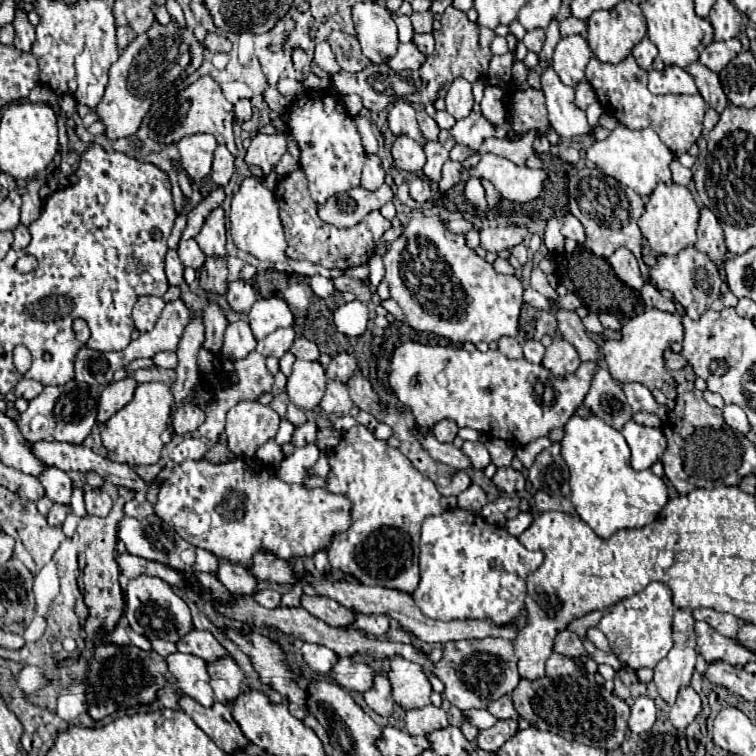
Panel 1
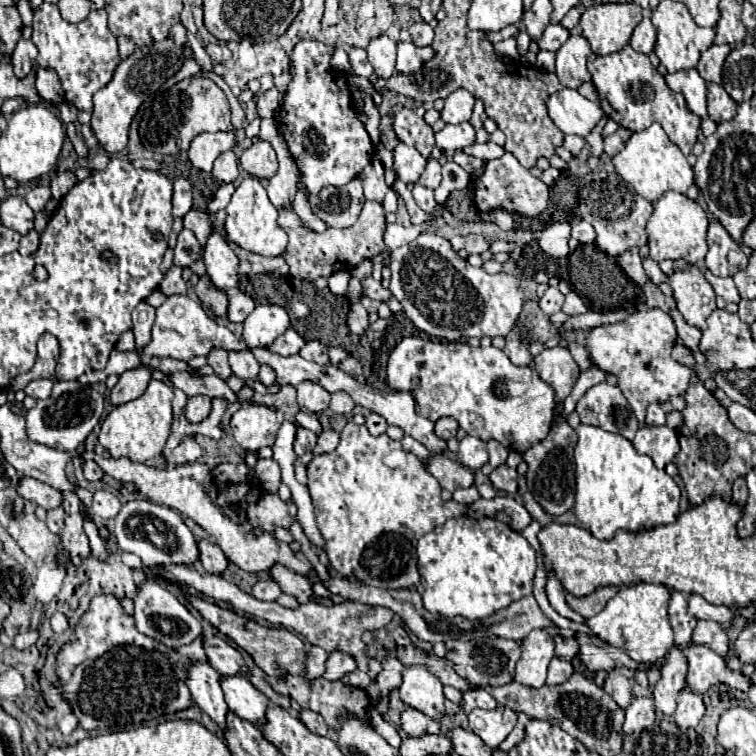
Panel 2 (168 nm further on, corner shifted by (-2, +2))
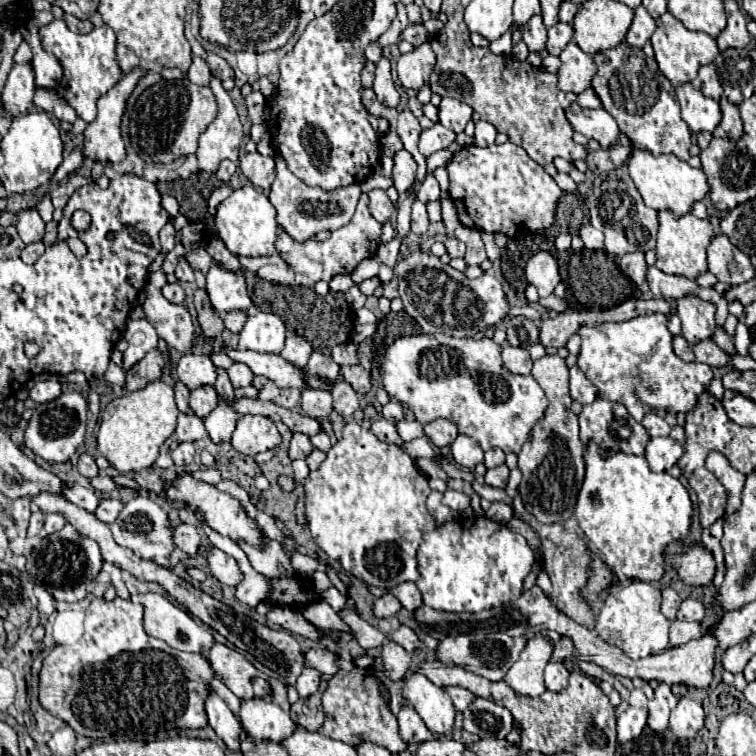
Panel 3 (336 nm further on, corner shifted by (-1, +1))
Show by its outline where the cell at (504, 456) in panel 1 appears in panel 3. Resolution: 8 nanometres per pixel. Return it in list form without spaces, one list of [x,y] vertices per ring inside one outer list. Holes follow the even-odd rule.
[[[490,449],[484,453],[484,465],[490,469],[490,467],[496,467],[496,465],[502,465],[504,463],[504,451],[502,449]]]

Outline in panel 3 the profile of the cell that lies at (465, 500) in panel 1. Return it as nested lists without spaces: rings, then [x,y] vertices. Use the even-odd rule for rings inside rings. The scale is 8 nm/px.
[[[446,489],[446,491],[444,491],[444,497],[442,497],[442,503],[448,505],[450,509],[462,513],[462,511],[466,511],[466,509],[470,507],[470,497],[468,497],[466,493],[462,493],[462,491]]]

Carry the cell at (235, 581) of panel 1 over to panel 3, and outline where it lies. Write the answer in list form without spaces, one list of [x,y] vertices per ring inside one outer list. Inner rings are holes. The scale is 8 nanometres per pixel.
[[[180,523],[178,527],[172,529],[172,539],[174,539],[174,545],[180,547],[188,555],[194,555],[198,551],[198,547],[202,545],[200,537],[196,533],[196,527],[186,525],[186,523]]]

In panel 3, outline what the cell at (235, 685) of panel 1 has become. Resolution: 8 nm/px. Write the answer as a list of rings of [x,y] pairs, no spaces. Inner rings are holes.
[[[272,699],[242,701],[240,721],[244,729],[260,741],[282,743],[296,729],[288,713],[284,713]]]

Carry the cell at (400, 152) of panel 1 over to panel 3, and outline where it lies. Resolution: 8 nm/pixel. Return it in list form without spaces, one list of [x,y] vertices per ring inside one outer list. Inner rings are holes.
[[[404,149],[398,151],[394,155],[394,171],[392,171],[392,181],[396,191],[400,195],[406,193],[414,185],[414,177],[416,177],[416,161],[408,151]]]

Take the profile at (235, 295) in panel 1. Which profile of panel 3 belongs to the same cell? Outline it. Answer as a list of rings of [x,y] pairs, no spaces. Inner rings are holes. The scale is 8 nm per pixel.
[[[242,311],[226,313],[226,315],[222,317],[224,327],[226,327],[226,329],[230,329],[232,333],[240,333],[240,331],[242,331],[242,327],[244,327],[244,323],[246,323],[246,319],[248,319],[248,315],[246,315],[246,313],[242,313]]]

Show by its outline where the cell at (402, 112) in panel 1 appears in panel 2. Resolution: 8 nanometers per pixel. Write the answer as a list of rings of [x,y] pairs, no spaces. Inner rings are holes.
[[[401,108],[399,112],[395,112],[393,130],[401,142],[417,148],[425,158],[429,158],[435,146],[435,134],[431,126],[421,116],[415,114],[415,110]]]

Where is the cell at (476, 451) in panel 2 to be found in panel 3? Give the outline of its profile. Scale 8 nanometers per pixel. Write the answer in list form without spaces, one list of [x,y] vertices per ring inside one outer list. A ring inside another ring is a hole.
[[[458,435],[456,441],[450,445],[450,453],[452,453],[454,461],[466,469],[474,469],[474,465],[482,463],[482,459],[484,459],[484,451],[468,435]]]

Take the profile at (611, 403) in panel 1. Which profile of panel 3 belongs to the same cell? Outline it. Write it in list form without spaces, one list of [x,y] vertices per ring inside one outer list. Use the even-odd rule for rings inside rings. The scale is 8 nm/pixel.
[[[596,399],[594,403],[584,405],[578,419],[580,419],[580,441],[584,445],[594,441],[598,447],[604,447],[604,455],[612,455],[612,451],[624,451],[630,455],[644,455],[644,447],[646,447],[650,435],[646,433],[646,429],[638,421],[634,421],[628,415],[624,405]]]

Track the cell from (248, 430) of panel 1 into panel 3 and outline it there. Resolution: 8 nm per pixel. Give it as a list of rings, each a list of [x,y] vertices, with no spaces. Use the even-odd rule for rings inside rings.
[[[244,415],[232,435],[232,445],[238,453],[254,457],[256,453],[276,449],[282,443],[274,421],[264,415]]]

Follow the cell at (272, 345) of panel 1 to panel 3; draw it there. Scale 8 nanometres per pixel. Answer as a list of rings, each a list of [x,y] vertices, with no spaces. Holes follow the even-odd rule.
[[[288,333],[286,335],[286,347],[282,349],[280,355],[288,363],[292,363],[292,367],[304,369],[308,359],[310,359],[310,353],[312,353],[312,345],[304,337],[298,337],[296,333]]]

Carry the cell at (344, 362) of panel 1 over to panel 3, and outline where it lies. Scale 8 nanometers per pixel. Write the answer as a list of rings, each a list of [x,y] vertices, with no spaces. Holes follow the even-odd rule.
[[[354,365],[354,367],[342,367],[342,377],[344,381],[348,381],[356,393],[366,395],[370,391],[370,371],[366,371],[362,365]]]

